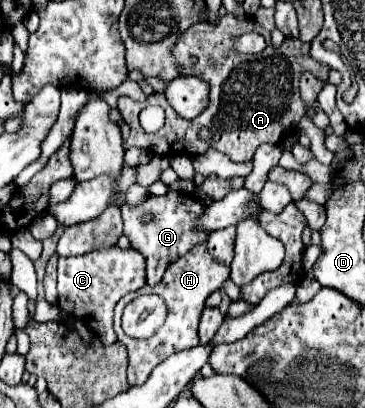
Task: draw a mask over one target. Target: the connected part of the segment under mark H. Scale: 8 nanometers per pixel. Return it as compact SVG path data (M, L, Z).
M203 241L203 245L195 245L195 249L187 251L183 257L179 257L179 261L175 261L165 277L161 279L159 285L155 287L149 287L145 285L141 289L141 293L155 293L155 295L161 295L165 299L165 305L167 305L167 319L165 319L165 325L149 339L133 339L133 337L127 337L121 329L121 315L123 315L123 309L127 303L131 303L139 291L135 293L129 293L125 295L117 307L115 307L115 333L119 337L119 341L127 347L127 357L129 357L129 369L127 369L127 375L129 375L129 385L143 385L143 381L147 381L149 373L153 371L155 365L159 365L165 357L177 353L177 351L185 351L189 347L197 347L199 345L199 337L197 337L197 325L199 325L199 317L201 317L201 311L205 307L205 299L215 291L215 289L221 289L223 281L229 277L229 267L223 265L221 261L215 261L209 253L207 253L207 243Z

